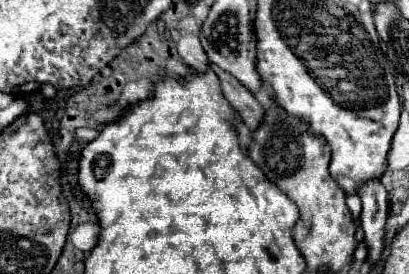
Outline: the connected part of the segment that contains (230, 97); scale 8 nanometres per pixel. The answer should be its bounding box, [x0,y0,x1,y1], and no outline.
[210,65,264,131]

